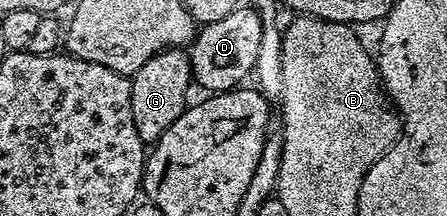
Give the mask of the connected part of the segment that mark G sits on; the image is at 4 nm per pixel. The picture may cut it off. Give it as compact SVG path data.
M182 49L159 51L134 72L130 79L130 108L136 133L140 133L143 144L157 143L158 138L182 116L188 106L186 90L189 87L192 87L190 57Z

